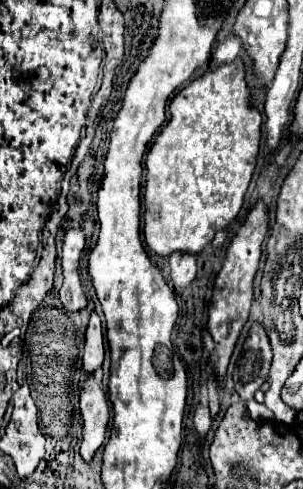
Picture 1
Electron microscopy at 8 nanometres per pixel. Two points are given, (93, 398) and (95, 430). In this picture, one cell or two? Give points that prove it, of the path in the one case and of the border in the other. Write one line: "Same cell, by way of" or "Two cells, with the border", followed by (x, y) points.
Same cell, by way of (94, 414)

